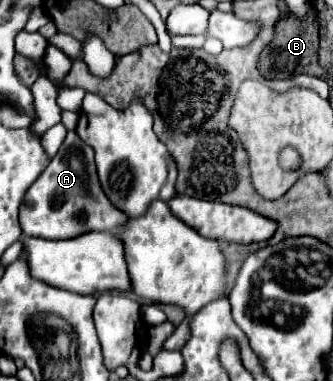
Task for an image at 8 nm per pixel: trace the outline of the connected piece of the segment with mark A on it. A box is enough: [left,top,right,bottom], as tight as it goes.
[19,132,129,240]

